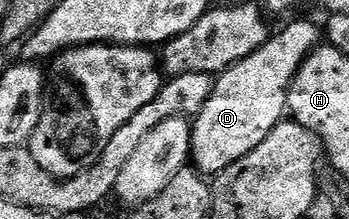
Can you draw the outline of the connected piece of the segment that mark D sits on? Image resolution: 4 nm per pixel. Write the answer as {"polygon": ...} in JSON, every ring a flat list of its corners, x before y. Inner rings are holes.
{"polygon":[[296,20,269,38,258,50,215,77,212,93,202,110,191,121,191,163,197,172,214,178,238,158,246,158,288,112,288,91,304,59,316,51,322,32,308,20]]}

